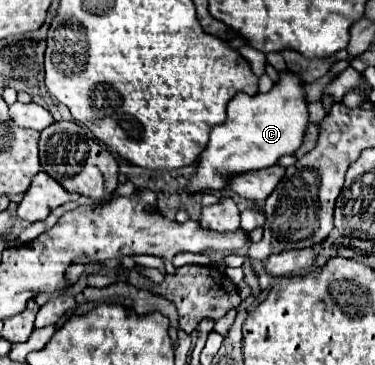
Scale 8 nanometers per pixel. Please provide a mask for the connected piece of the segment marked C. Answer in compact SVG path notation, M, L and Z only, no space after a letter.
M280 74L280 82L266 94L236 94L228 102L228 120L210 130L210 140L200 152L198 168L186 186L188 194L220 192L230 178L252 170L264 170L284 154L294 154L308 128L308 108L304 90L296 74Z

